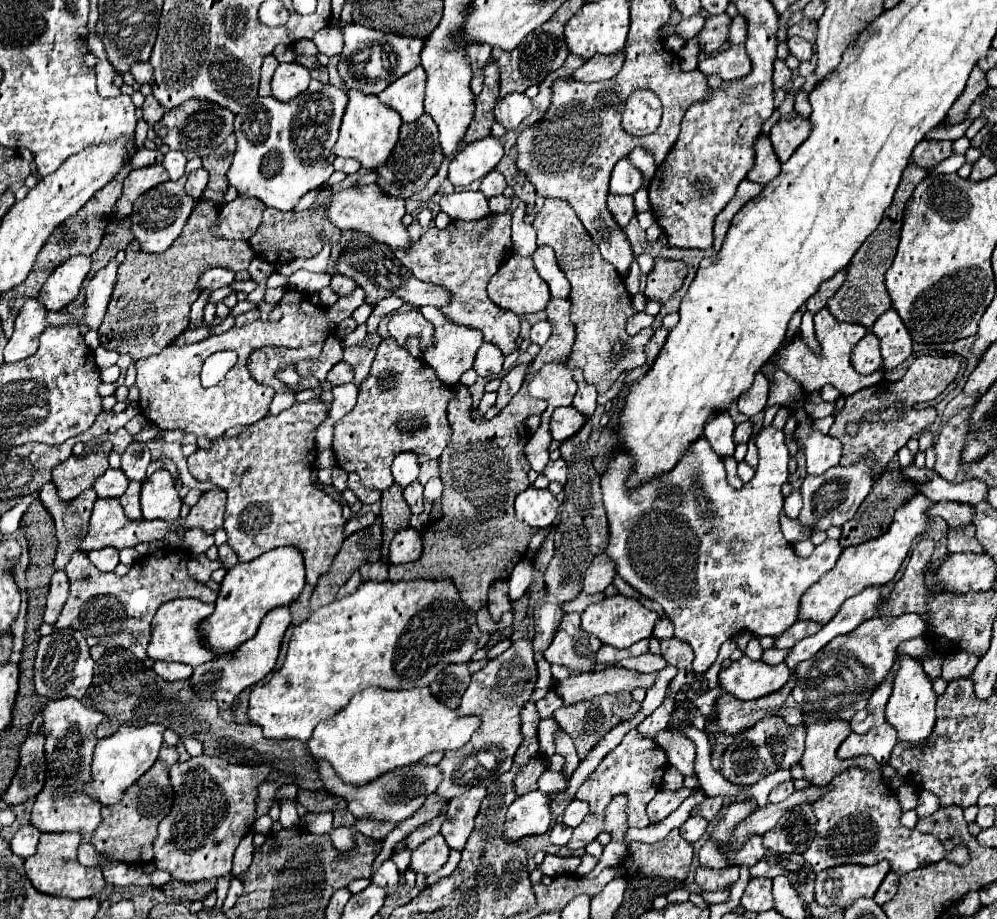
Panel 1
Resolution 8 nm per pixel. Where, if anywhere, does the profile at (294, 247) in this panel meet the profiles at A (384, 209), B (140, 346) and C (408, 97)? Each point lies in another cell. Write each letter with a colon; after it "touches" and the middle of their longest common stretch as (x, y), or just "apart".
A: touches (329, 217)
B: touches (251, 249)
C: apart

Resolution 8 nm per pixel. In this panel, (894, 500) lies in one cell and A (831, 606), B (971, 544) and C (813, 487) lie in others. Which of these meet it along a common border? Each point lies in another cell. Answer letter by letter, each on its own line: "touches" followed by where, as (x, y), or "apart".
A: touches (887, 529)
B: apart
C: touches (861, 503)

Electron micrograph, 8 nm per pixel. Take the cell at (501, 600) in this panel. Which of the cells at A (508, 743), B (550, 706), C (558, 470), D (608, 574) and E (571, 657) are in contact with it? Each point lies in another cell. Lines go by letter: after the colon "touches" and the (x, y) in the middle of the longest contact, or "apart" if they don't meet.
A: apart
B: apart
C: apart
D: apart
E: apart

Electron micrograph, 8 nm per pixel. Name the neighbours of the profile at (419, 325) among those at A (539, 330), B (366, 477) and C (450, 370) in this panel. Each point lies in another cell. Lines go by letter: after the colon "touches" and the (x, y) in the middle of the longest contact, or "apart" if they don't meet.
A: apart
B: touches (397, 342)
C: touches (432, 328)

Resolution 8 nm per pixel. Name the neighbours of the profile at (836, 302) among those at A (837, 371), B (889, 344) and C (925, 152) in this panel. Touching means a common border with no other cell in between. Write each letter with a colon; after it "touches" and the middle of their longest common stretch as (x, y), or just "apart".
A: touches (846, 321)
B: touches (878, 317)
C: touches (918, 166)

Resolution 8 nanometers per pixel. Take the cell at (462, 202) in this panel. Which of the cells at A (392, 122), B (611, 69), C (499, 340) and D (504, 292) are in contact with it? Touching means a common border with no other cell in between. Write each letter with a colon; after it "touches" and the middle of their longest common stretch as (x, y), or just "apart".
A: apart
B: apart
C: touches (471, 220)
D: apart

